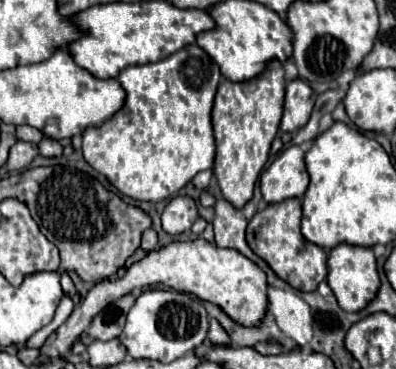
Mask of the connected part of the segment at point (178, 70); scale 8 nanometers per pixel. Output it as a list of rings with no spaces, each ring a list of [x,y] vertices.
[[[191,43],[157,63],[125,67],[117,81],[127,93],[125,105],[103,125],[83,131],[83,155],[127,197],[137,201],[175,197],[199,171],[213,167],[211,107],[221,81],[219,65]]]

